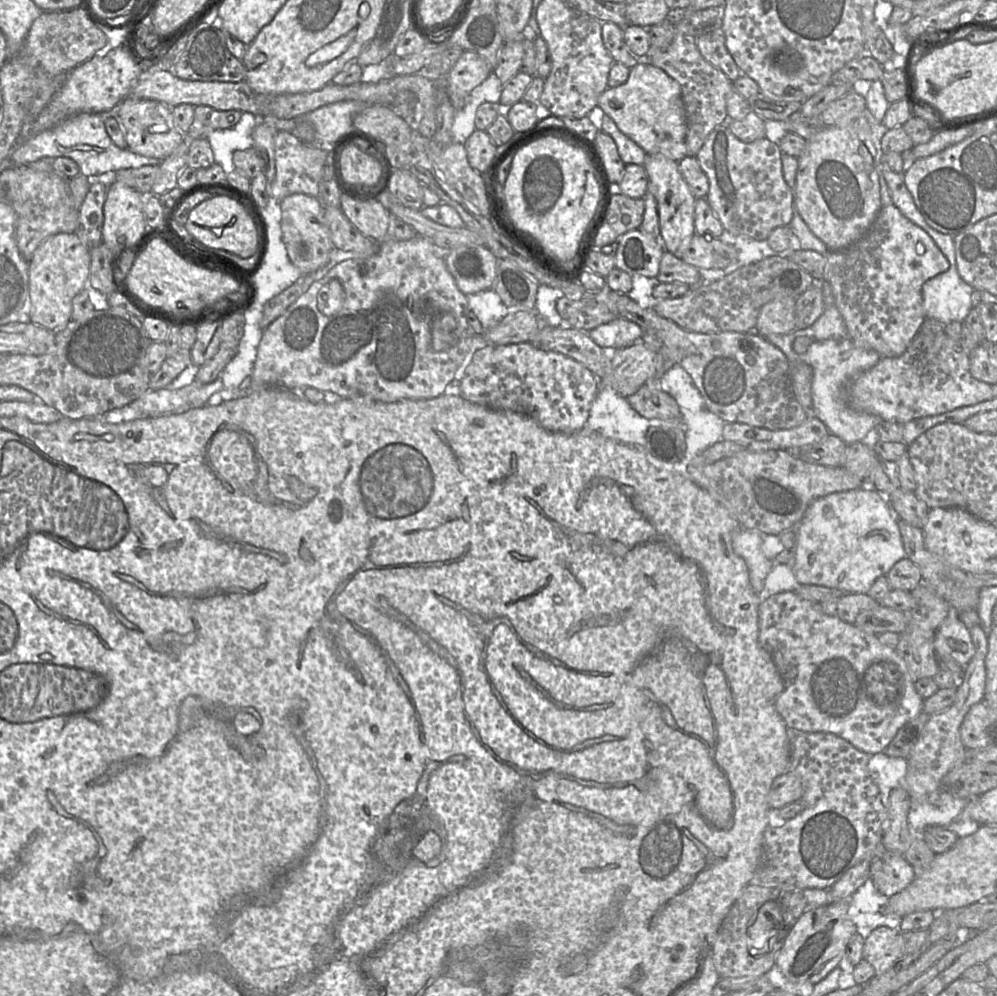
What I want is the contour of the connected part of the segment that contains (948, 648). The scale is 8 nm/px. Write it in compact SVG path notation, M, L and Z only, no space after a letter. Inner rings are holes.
M950 607L950 613L937 629L934 650L938 657L951 657L965 667L975 653L969 630Z

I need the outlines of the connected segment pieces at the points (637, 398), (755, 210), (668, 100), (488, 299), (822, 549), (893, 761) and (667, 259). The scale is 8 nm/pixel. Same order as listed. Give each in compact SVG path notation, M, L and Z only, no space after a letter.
M646 381L634 394L627 397L627 401L641 416L648 420L681 418L676 400L653 381Z
M726 124L716 126L696 154L709 180L706 199L726 232L767 239L777 227L790 226L794 212L794 192L784 180L782 152L767 138L746 143L737 139Z
M649 63L636 64L630 68L626 82L606 88L597 106L647 154L661 153L677 162L688 156L687 122L681 87L661 68Z
M493 289L466 295L469 310L479 319L484 332L496 326L510 310Z
M870 486L836 492L816 499L795 527L797 542L793 548L793 572L800 585L819 585L839 589L843 593L867 593L872 584L901 559L906 557L904 544L887 498Z
M884 752L875 753L868 761L868 771L878 786L882 801L887 808L887 800L892 789L904 785L907 773L906 758L889 757Z
M669 251L663 253L657 279L661 283L685 283L690 287L702 284L699 269Z

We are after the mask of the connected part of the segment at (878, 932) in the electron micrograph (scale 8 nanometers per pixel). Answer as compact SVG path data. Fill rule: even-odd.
M880 926L864 941L863 960L874 967L877 975L887 971L905 955L903 931L899 928Z

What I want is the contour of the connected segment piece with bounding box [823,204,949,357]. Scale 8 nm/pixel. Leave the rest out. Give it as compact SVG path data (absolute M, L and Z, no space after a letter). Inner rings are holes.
M892 204L881 208L872 225L860 239L841 250L828 250L825 256L823 280L832 288L836 306L853 342L859 347L876 351L881 357L901 356L918 334L925 320L923 284L949 269L947 258L933 239ZM917 242L925 247L922 255L916 251Z

